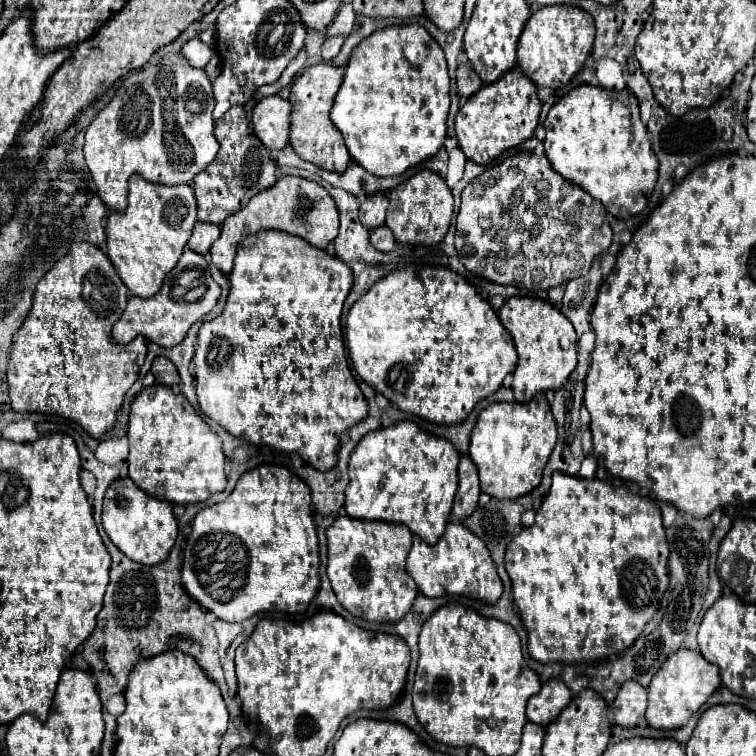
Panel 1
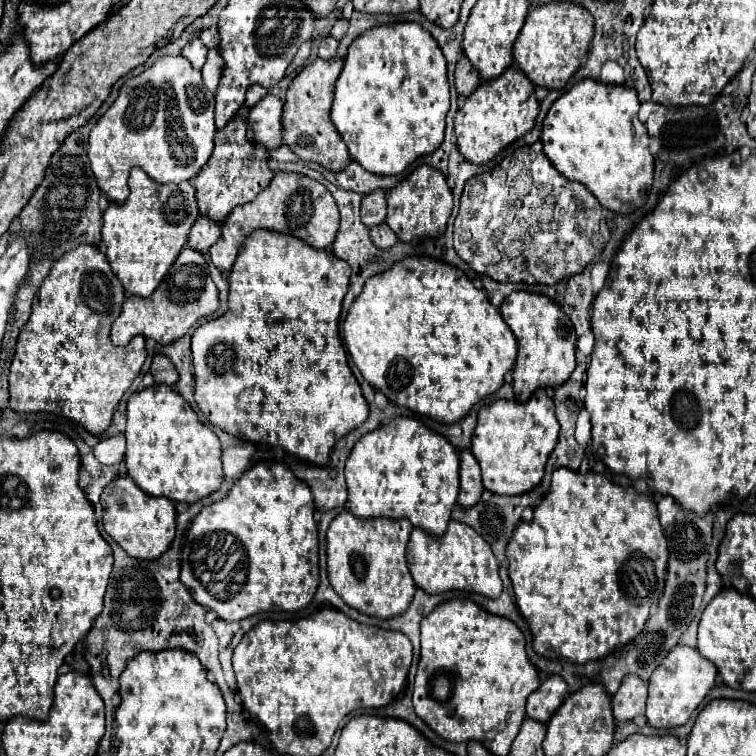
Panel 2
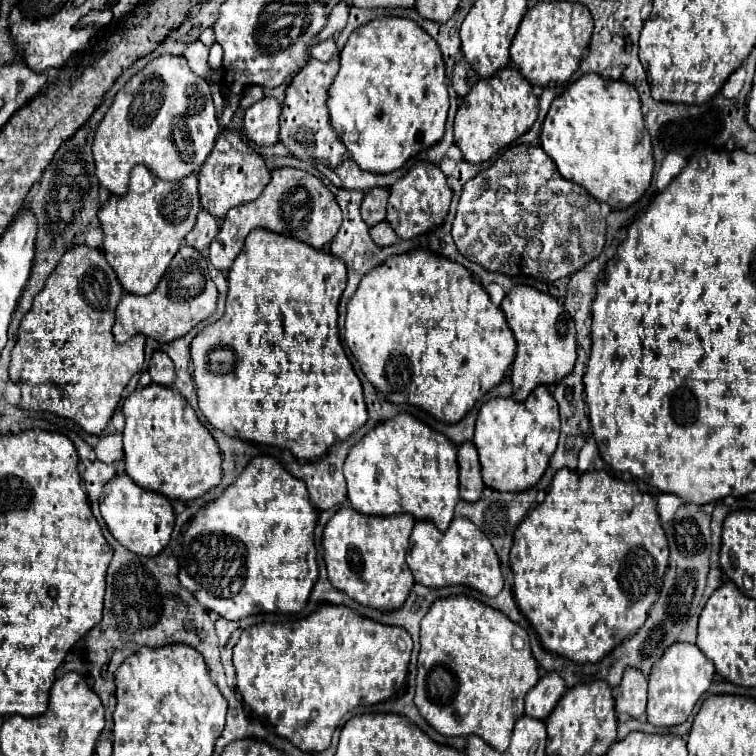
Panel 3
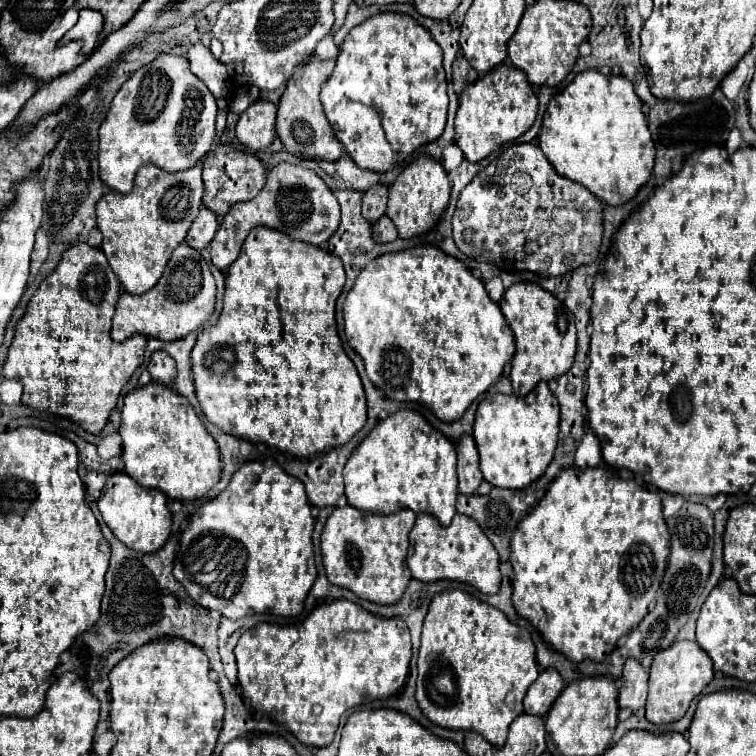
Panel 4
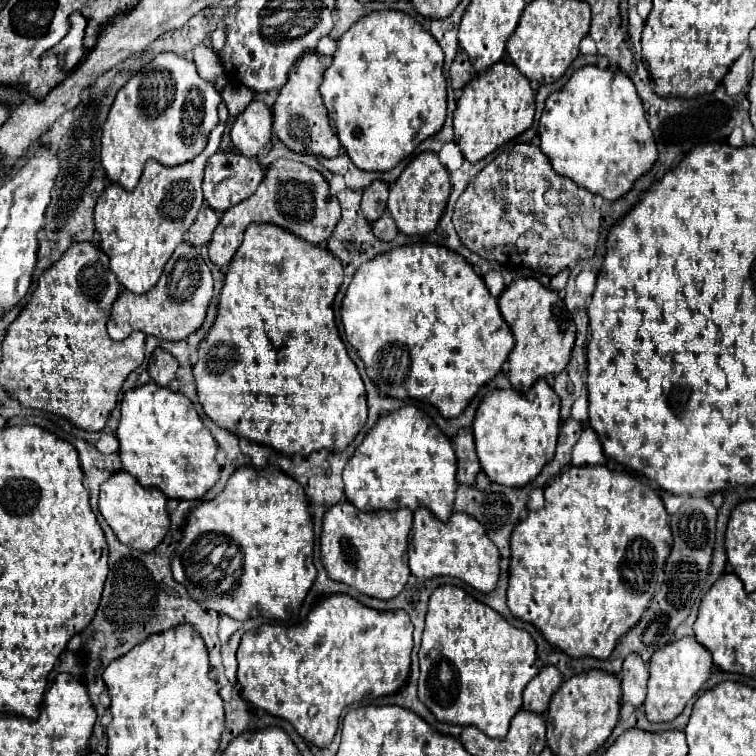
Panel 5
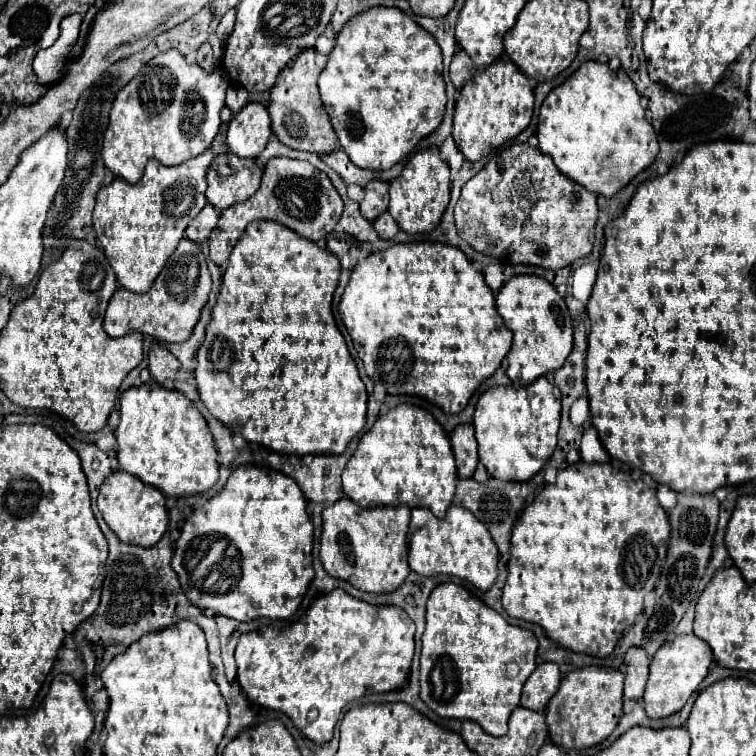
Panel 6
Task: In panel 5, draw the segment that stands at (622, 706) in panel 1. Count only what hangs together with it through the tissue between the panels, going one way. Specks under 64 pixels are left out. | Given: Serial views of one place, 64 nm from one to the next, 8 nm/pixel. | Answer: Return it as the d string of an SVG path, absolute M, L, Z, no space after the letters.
M628 654L620 672L622 680L622 702L630 702L632 706L642 706L646 698L646 682L648 682L648 666L640 656Z

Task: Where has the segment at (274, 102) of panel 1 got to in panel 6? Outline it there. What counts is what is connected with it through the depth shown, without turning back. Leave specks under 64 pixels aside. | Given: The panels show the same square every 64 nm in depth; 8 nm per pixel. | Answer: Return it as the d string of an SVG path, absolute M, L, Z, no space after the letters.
M248 102L232 116L228 126L228 150L240 158L256 158L268 142L268 110L258 102Z

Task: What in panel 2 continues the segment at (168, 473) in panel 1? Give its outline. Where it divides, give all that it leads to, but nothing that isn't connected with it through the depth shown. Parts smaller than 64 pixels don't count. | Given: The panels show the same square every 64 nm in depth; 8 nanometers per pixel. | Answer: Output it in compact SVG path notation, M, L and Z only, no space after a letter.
M150 386L134 392L126 408L126 468L128 476L150 496L164 496L174 502L196 502L212 494L222 484L222 462L220 462L220 440L216 434L198 420L192 406L170 386Z

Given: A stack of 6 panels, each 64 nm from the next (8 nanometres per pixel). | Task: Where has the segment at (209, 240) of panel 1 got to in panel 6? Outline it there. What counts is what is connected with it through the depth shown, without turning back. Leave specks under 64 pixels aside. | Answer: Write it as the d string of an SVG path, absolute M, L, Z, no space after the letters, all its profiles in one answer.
M206 204L204 210L188 224L186 228L186 238L190 238L192 242L206 242L210 232L216 228L216 222L218 222L218 210L212 206L212 204Z

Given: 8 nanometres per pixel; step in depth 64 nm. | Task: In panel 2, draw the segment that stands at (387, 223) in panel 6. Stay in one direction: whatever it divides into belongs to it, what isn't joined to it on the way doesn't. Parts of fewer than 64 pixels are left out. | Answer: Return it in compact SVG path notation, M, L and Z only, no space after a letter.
M378 224L370 230L370 238L378 248L392 248L398 242L398 236L386 226L386 224Z

